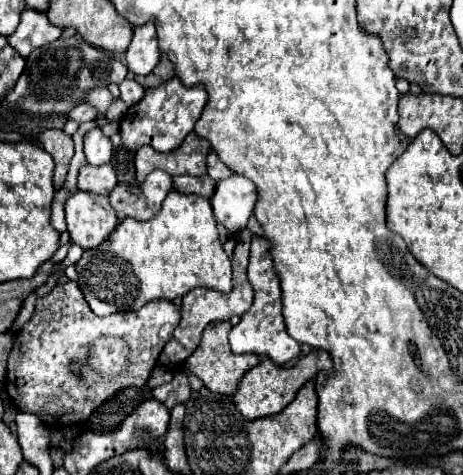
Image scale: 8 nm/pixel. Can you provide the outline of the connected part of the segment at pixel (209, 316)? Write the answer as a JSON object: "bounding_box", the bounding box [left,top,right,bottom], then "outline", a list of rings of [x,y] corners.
{"bounding_box":[159,228,253,372],"outline":[[[245,228],[245,230],[231,234],[229,240],[225,242],[225,252],[227,252],[227,256],[231,256],[231,262],[233,262],[233,290],[231,290],[231,294],[221,296],[219,292],[205,292],[205,288],[195,288],[193,292],[189,292],[189,296],[183,296],[181,322],[175,328],[171,340],[165,344],[161,356],[159,356],[159,364],[163,368],[167,368],[171,372],[179,372],[183,368],[185,360],[191,356],[191,352],[199,346],[205,326],[209,326],[211,322],[219,322],[219,320],[229,320],[235,314],[241,316],[251,308],[253,290],[249,288],[249,280],[247,280],[247,260],[249,260],[251,238],[253,238],[253,234]]]}

